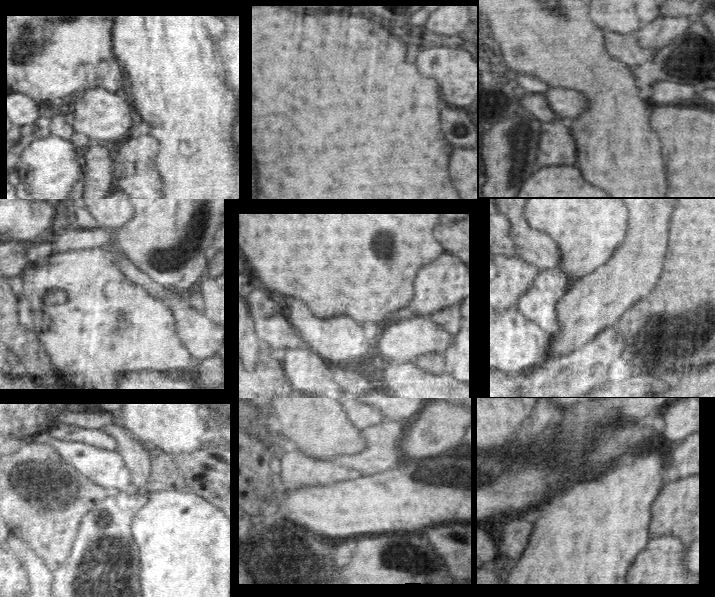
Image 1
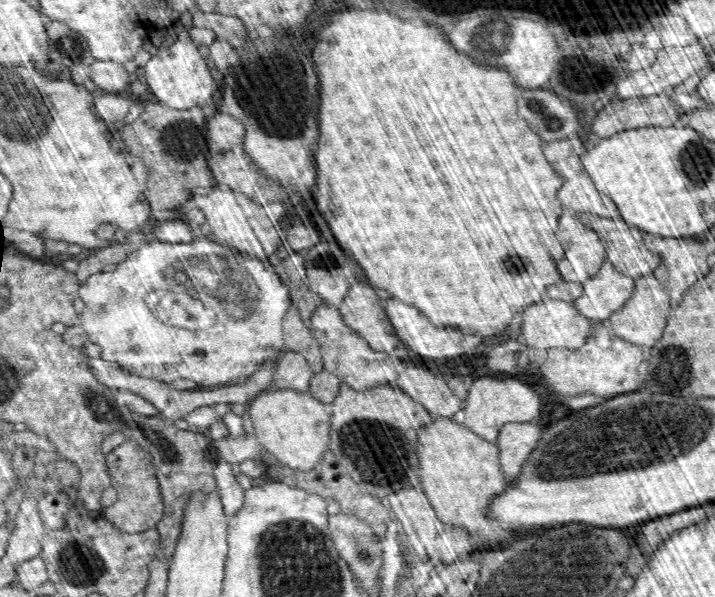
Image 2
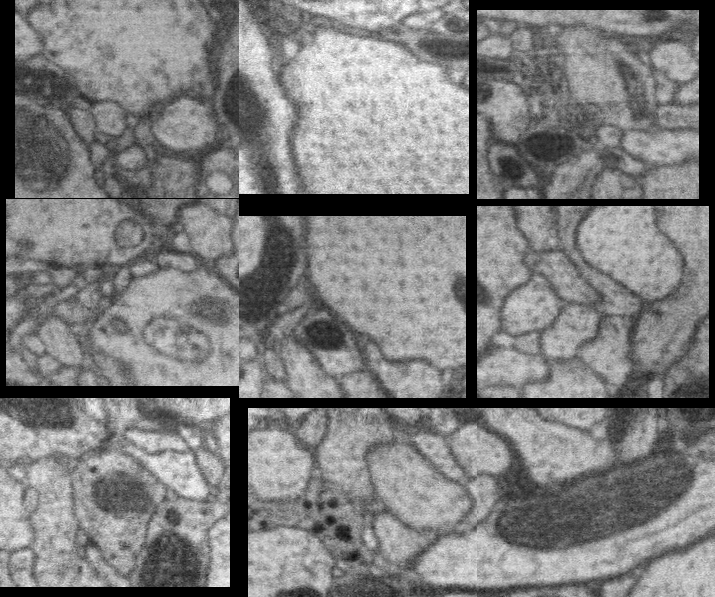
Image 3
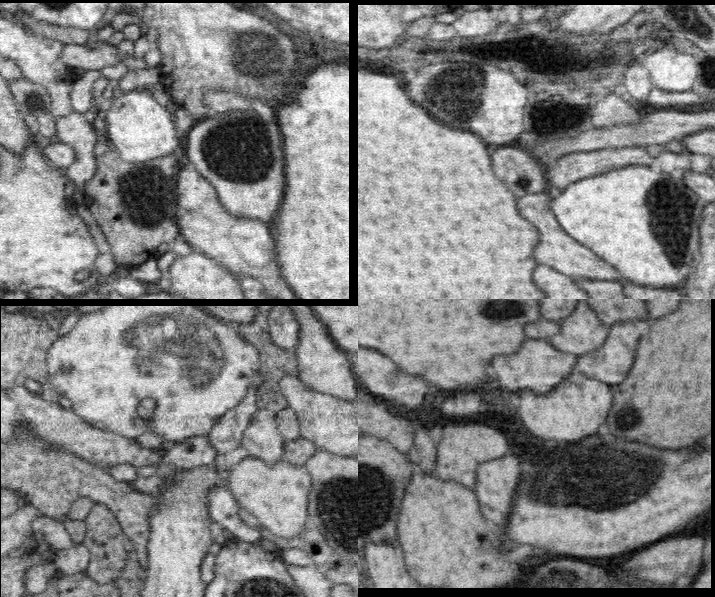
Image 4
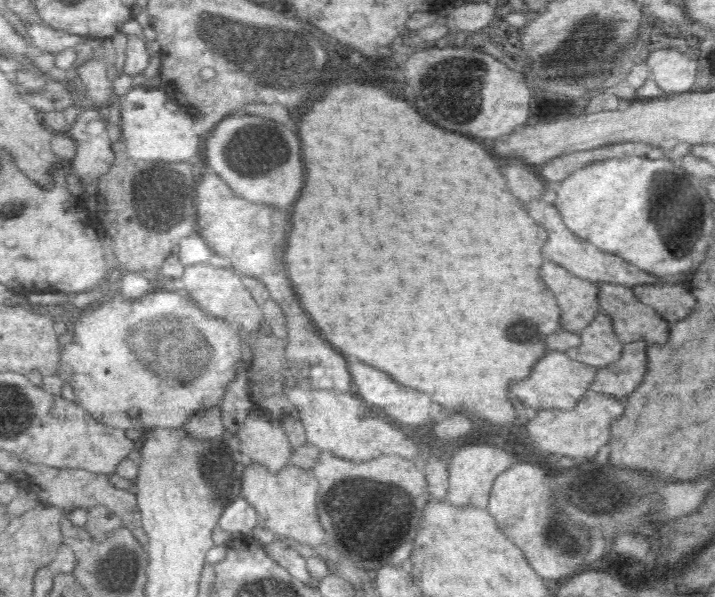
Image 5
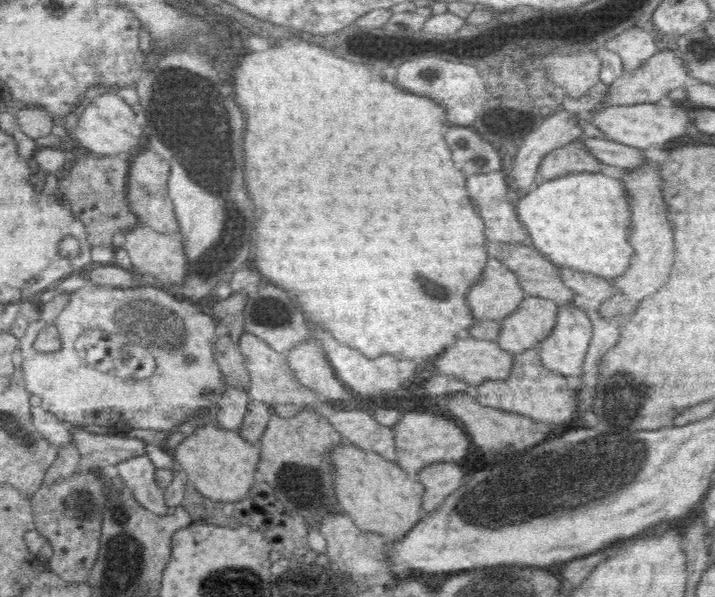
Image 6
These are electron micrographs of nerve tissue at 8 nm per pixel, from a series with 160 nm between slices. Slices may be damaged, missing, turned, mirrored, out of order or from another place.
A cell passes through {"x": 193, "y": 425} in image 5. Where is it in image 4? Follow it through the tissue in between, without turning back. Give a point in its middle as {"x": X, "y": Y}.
{"x": 197, "y": 451}

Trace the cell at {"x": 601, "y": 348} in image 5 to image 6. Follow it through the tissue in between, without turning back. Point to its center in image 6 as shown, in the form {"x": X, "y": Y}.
{"x": 533, "y": 321}

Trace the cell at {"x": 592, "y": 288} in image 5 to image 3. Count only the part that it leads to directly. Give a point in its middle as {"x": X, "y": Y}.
{"x": 532, "y": 308}

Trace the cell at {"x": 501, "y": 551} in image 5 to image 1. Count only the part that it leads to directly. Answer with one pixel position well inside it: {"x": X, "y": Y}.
{"x": 311, "y": 416}

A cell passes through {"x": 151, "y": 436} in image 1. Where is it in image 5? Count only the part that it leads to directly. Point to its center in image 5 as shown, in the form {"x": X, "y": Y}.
{"x": 286, "y": 501}

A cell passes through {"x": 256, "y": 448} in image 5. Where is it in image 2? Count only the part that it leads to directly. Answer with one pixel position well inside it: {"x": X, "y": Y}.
{"x": 293, "y": 372}

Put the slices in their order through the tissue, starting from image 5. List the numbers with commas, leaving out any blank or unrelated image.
5, 4, 2, 6, 3, 1

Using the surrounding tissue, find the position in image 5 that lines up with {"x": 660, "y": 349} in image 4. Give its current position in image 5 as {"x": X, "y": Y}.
{"x": 664, "y": 359}

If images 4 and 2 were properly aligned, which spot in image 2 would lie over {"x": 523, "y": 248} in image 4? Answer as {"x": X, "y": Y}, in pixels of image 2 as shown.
{"x": 555, "y": 198}

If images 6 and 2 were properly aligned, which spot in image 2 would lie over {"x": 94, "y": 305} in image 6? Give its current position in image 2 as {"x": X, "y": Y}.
{"x": 161, "y": 258}

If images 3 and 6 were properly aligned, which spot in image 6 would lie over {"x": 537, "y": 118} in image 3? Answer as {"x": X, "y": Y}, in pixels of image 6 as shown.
{"x": 491, "y": 99}

